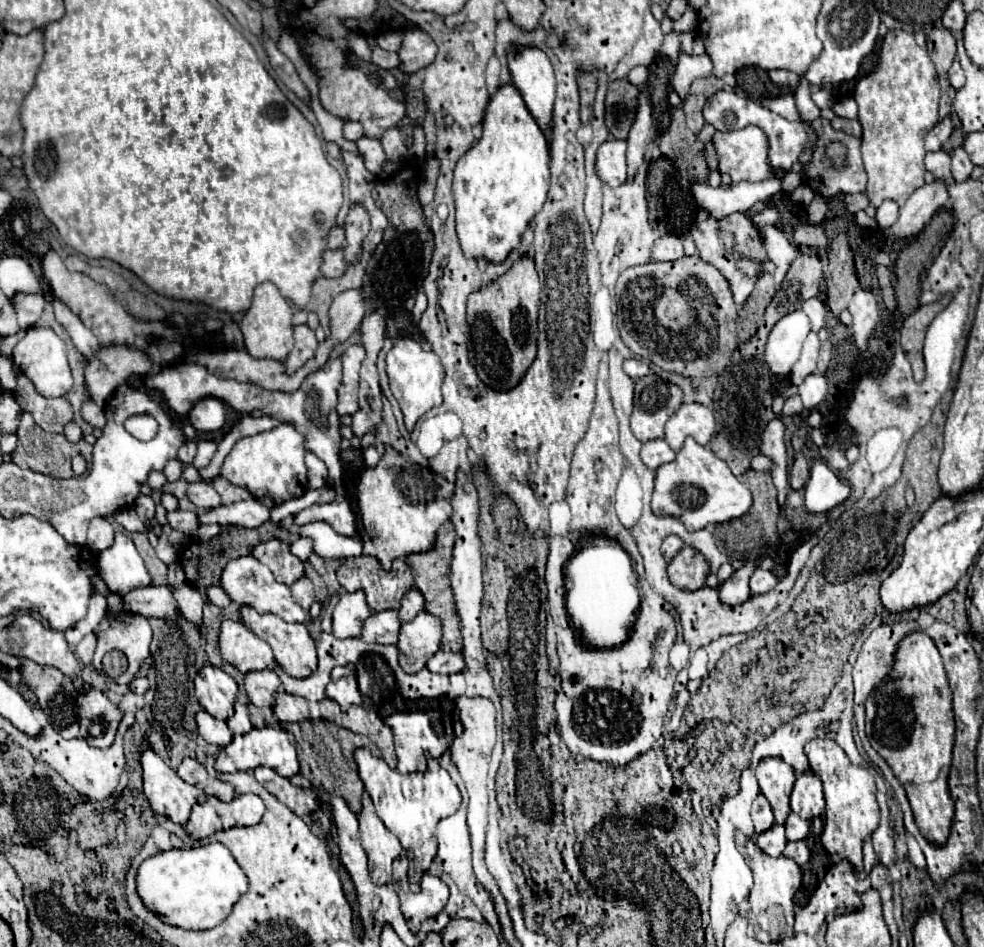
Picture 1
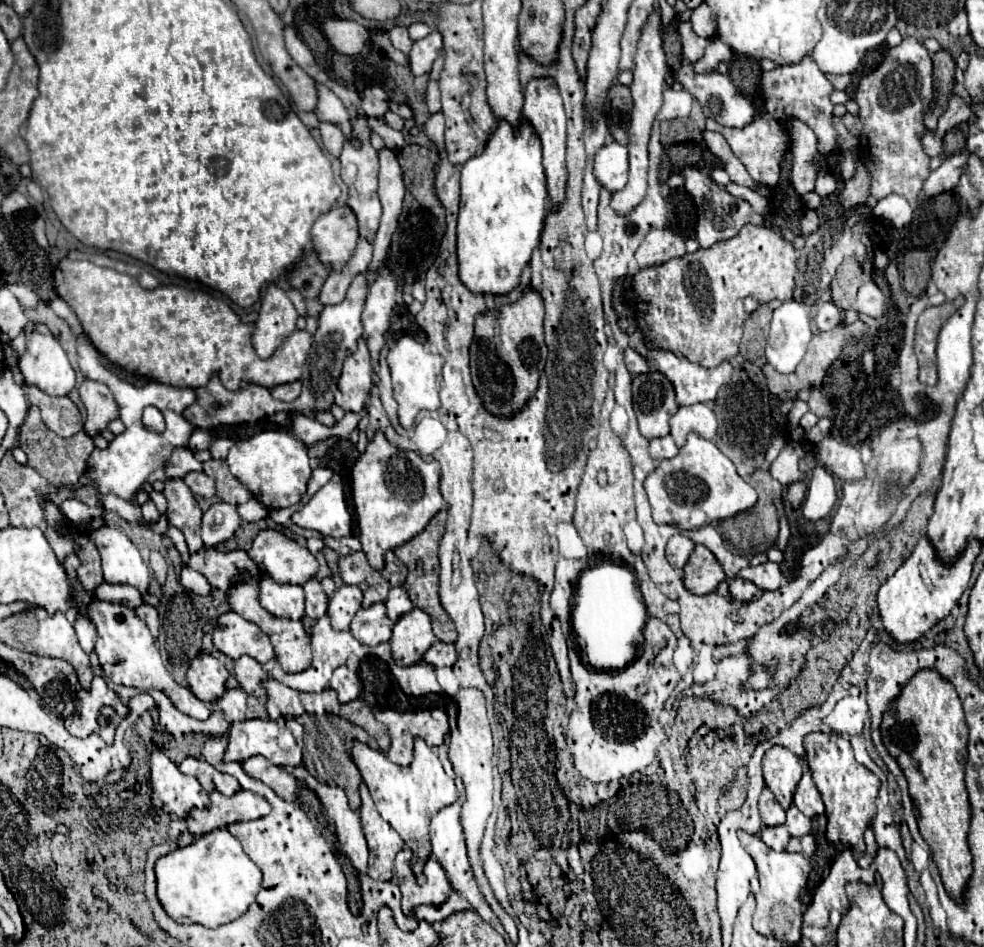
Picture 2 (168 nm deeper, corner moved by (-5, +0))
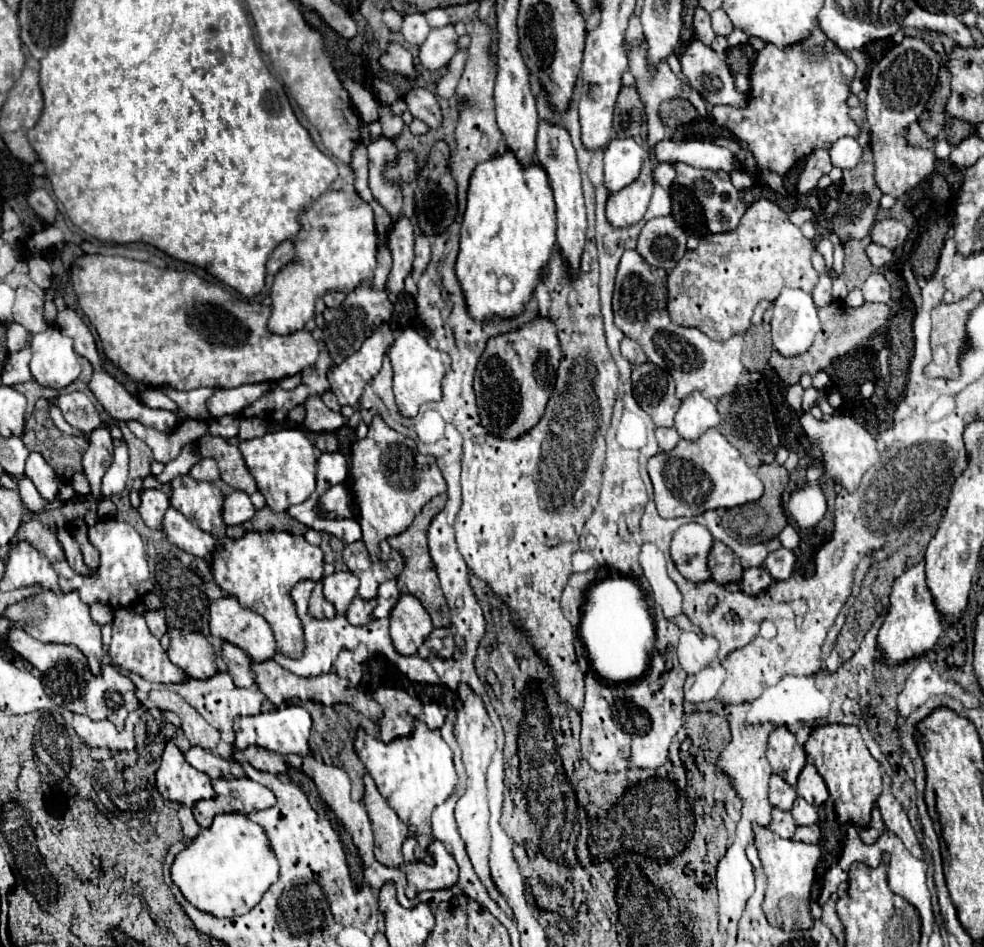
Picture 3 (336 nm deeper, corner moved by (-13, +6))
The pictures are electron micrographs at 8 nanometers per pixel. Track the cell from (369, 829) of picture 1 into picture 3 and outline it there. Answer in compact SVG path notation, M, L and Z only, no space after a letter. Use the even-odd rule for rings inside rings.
M366 773L364 775L366 795L364 805L368 817L372 821L374 831L374 855L386 867L402 867L402 843L408 839L408 827L400 821L396 811L386 803L386 799L378 793L374 779Z

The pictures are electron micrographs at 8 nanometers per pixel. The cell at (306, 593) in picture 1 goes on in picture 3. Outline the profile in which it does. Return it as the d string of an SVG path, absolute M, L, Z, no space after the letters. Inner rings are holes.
M322 581L316 583L314 591L312 591L312 597L310 597L310 605L308 605L308 611L312 617L316 619L330 619L336 615L336 609L330 601L326 601L324 597L324 591L322 591Z

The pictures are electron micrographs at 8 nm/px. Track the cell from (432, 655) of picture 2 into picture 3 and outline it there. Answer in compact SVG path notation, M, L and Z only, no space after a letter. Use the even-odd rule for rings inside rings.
M434 629L430 637L424 641L424 645L418 649L418 655L422 659L430 659L430 657L450 659L452 653L454 653L452 629Z

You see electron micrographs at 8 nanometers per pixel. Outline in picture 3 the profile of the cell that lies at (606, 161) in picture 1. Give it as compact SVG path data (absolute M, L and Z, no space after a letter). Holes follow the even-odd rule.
M614 139L604 149L604 185L610 193L630 185L640 169L646 149L634 139Z

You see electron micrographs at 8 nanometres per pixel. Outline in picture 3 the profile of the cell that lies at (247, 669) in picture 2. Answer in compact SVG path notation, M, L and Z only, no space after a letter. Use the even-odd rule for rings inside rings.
M224 643L222 647L222 659L226 665L226 671L230 673L230 677L234 679L234 683L238 687L254 687L256 685L256 677L252 671L252 659L246 651L242 651L236 645Z

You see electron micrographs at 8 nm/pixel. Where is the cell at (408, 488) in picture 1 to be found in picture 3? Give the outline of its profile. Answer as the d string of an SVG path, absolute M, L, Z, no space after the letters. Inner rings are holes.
M380 415L372 419L368 437L356 441L352 447L352 477L360 509L362 541L370 551L372 563L380 561L382 541L404 533L430 499L446 493L446 481L436 459L418 453L416 441L390 429Z

